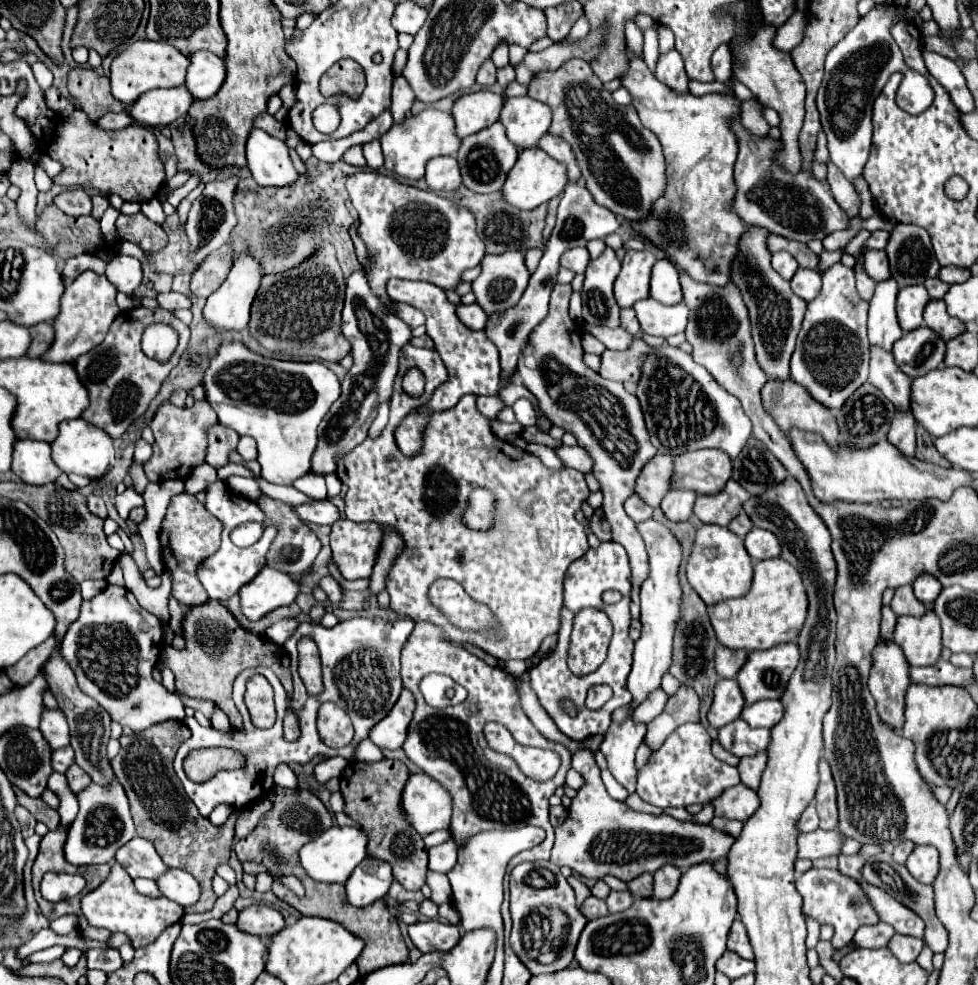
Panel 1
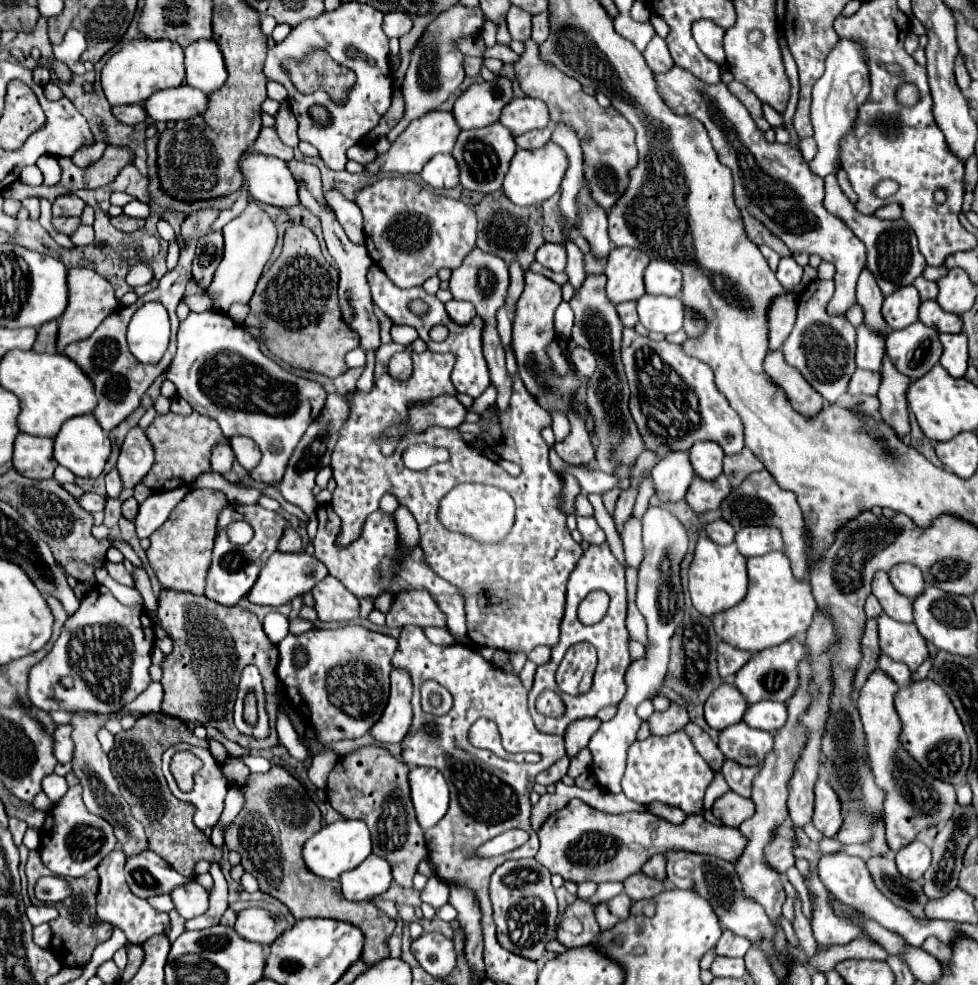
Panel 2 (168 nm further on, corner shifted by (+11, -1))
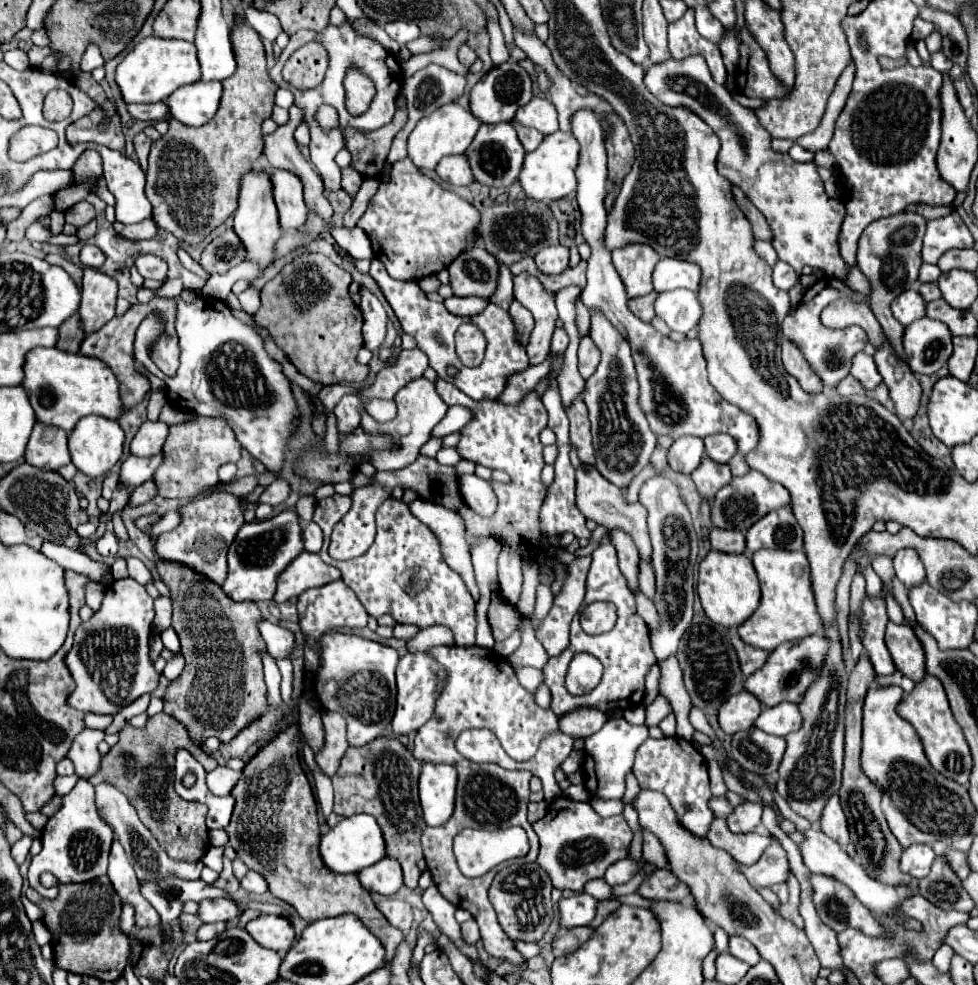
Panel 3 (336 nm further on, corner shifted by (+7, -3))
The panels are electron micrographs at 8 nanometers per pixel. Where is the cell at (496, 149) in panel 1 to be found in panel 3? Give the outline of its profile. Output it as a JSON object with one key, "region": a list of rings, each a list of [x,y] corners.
{"region":[[[502,122],[502,124],[492,124],[492,126],[480,126],[478,134],[474,136],[472,144],[466,150],[472,174],[478,184],[482,186],[510,186],[518,178],[518,172],[522,168],[524,160],[524,148],[516,136],[516,130],[512,124]]]}

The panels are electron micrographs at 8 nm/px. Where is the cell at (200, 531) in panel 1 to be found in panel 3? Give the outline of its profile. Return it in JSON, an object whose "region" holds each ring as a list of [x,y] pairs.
{"region":[[[212,494],[204,498],[196,498],[188,504],[184,504],[180,510],[180,524],[158,536],[156,540],[156,556],[160,560],[178,562],[196,574],[202,574],[204,578],[216,582],[218,586],[224,584],[226,578],[226,552],[232,544],[236,532],[244,524],[244,514],[240,510],[240,502],[234,494]]]}

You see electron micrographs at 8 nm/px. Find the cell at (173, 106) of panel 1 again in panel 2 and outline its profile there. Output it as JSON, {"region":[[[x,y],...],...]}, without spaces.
{"region":[[[188,84],[154,92],[144,102],[148,116],[158,122],[188,120],[204,112],[206,106],[208,106],[208,94],[196,88],[188,88]]]}

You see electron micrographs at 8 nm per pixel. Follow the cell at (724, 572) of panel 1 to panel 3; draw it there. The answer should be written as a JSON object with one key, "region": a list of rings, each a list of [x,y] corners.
{"region":[[[710,550],[700,562],[698,584],[696,584],[702,608],[706,616],[726,628],[736,628],[742,624],[760,602],[760,586],[752,566],[750,556],[746,554],[726,554],[718,550]]]}

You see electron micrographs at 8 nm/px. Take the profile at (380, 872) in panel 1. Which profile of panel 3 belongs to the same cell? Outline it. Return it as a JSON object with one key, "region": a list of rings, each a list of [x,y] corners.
{"region":[[[382,858],[380,862],[364,868],[358,876],[364,890],[384,896],[396,894],[402,886],[402,868],[392,858]]]}

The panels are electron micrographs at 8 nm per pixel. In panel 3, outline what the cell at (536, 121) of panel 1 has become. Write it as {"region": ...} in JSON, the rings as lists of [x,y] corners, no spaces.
{"region":[[[532,98],[516,112],[516,122],[522,126],[530,126],[540,130],[542,134],[552,134],[558,130],[556,108],[548,98]]]}

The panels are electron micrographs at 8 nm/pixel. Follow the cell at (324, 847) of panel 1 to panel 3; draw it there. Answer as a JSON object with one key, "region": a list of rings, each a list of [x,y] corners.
{"region":[[[356,814],[352,818],[342,818],[334,828],[326,830],[326,834],[322,834],[320,840],[320,858],[332,874],[358,874],[360,870],[372,866],[384,856],[386,852],[382,830],[370,814]]]}

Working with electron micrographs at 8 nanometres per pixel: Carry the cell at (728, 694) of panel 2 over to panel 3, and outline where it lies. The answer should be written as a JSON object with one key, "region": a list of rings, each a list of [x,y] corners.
{"region":[[[742,690],[740,694],[734,694],[732,698],[728,698],[728,702],[724,702],[724,706],[720,706],[718,710],[718,722],[720,728],[726,734],[736,734],[740,730],[750,730],[754,726],[754,720],[760,714],[760,702],[746,690]]]}

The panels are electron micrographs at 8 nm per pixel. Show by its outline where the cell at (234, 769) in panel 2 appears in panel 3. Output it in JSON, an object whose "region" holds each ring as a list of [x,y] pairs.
{"region":[[[218,766],[216,770],[208,772],[208,776],[206,776],[208,790],[210,790],[212,794],[218,794],[218,796],[230,794],[238,780],[240,780],[240,772],[230,770],[228,766]]]}

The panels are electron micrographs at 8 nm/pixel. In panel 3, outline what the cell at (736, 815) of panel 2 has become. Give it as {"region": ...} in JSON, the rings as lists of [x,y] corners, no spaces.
{"region":[[[742,802],[734,808],[734,812],[726,818],[728,828],[732,832],[752,832],[762,818],[762,806],[752,802]]]}

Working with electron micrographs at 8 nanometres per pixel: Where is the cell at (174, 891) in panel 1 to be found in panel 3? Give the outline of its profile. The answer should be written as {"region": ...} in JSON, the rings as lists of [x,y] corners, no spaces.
{"region":[[[214,898],[198,902],[198,918],[202,922],[228,922],[230,918],[238,916],[238,906],[228,898]]]}

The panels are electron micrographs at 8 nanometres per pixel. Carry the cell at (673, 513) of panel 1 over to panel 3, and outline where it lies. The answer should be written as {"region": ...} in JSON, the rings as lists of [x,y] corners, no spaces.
{"region":[[[678,438],[668,450],[668,464],[674,472],[692,474],[704,456],[704,442],[700,438]]]}

